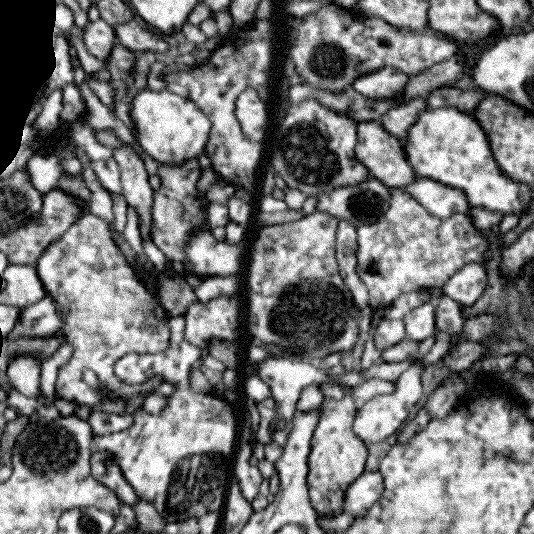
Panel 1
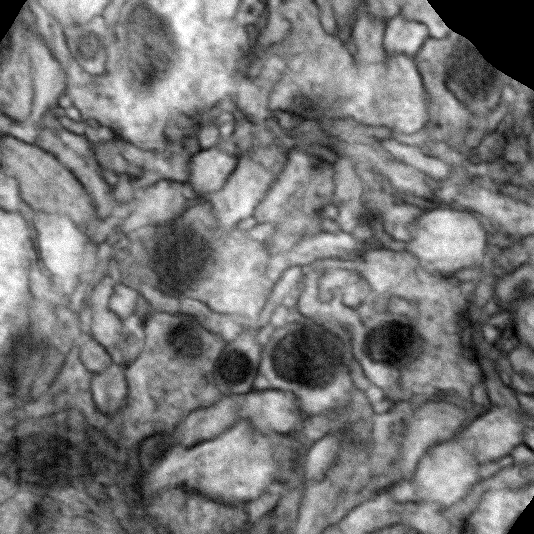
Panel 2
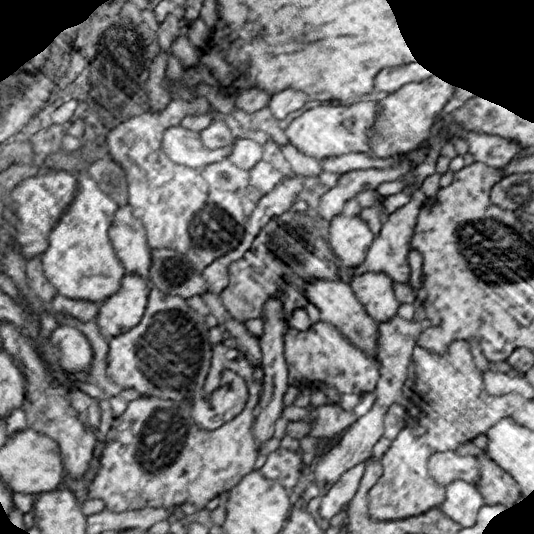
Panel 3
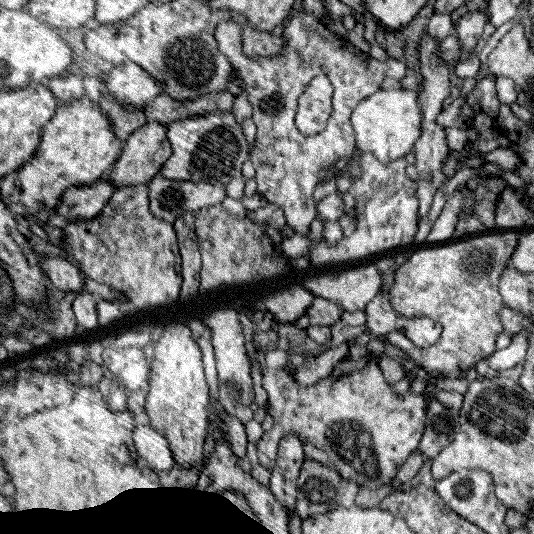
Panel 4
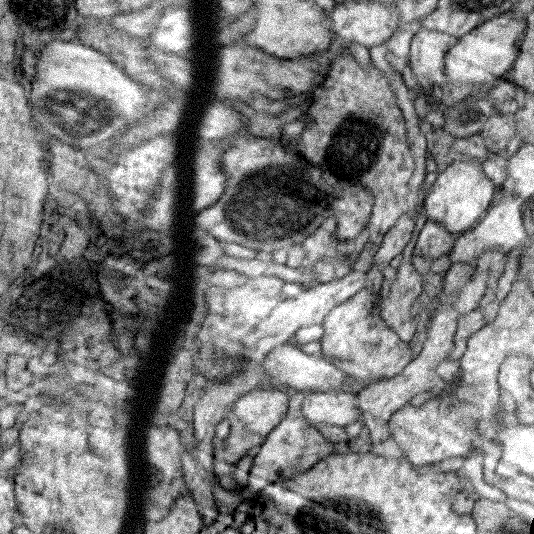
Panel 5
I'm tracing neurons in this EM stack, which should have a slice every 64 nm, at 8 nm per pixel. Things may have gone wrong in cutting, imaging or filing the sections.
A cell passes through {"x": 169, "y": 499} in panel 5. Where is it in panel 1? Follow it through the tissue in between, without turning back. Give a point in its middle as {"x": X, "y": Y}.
{"x": 378, "y": 418}

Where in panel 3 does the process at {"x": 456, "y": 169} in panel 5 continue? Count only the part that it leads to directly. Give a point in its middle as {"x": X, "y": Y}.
{"x": 258, "y": 509}

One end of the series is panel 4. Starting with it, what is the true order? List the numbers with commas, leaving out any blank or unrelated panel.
4, 1, 2, 3, 5

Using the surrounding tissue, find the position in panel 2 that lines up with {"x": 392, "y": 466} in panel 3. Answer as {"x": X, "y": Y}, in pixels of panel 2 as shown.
{"x": 381, "y": 114}

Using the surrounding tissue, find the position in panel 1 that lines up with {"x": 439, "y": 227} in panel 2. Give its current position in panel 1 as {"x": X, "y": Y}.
{"x": 158, "y": 138}

